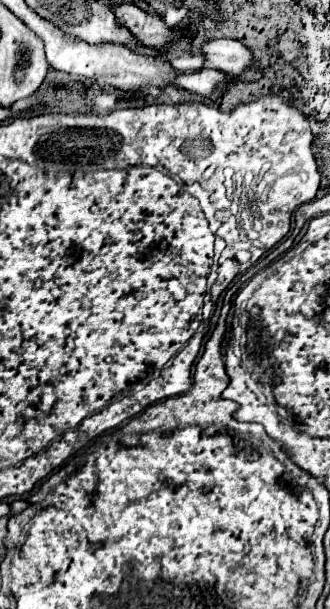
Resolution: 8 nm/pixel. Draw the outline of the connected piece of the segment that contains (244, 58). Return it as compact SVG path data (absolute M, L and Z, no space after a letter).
M212 40L202 46L208 68L242 74L254 64L254 52L240 40Z

